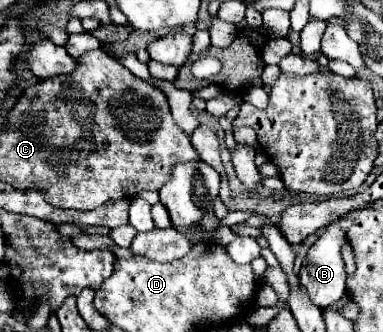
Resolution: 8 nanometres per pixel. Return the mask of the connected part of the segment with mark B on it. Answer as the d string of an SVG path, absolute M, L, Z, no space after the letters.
M329 225L305 255L303 267L299 271L299 279L309 293L309 299L319 307L327 307L339 301L345 293L345 263L341 257L341 247L345 245L345 241L347 241L345 231L339 229L337 225Z

